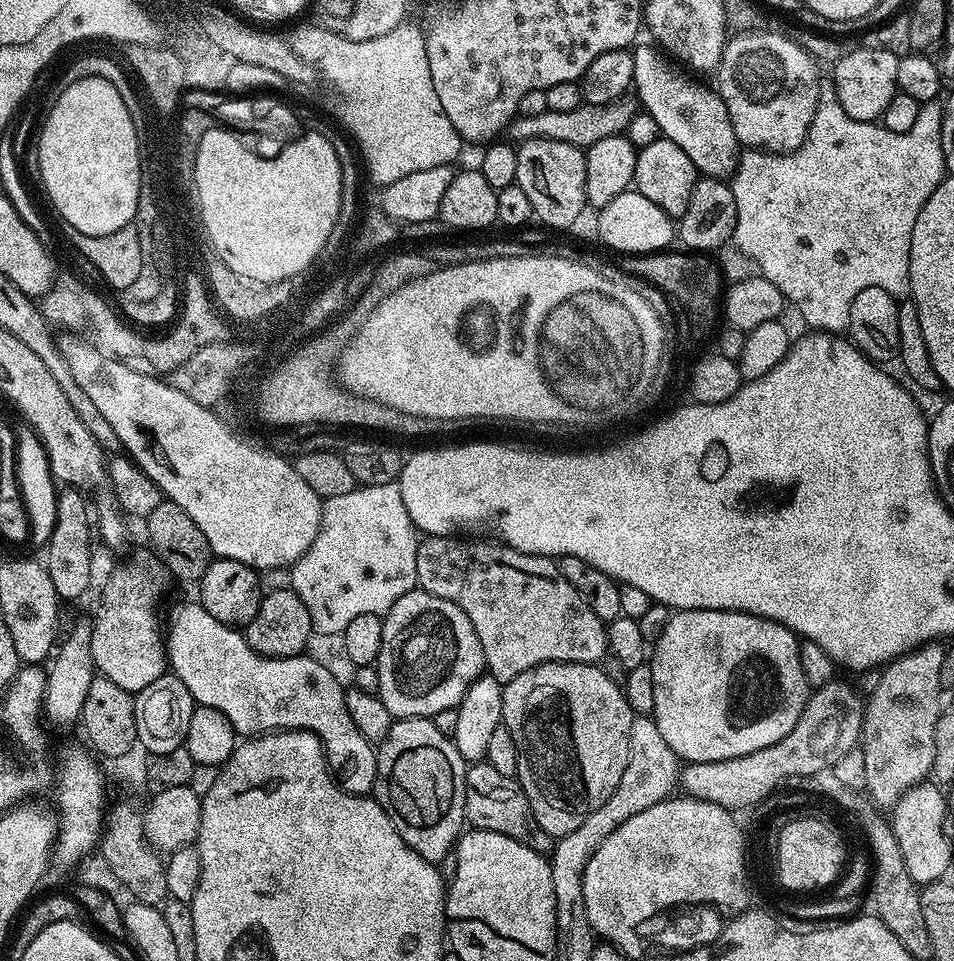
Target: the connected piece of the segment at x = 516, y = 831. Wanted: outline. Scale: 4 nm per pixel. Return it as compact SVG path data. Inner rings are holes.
M472 762L464 774L464 818L473 829L506 834L518 842L533 848L535 852L551 853L554 838L542 830L532 819L530 802L515 776L498 774L494 766L486 762Z

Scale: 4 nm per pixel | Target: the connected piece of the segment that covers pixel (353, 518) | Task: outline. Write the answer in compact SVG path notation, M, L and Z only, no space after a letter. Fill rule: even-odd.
M396 482L357 486L346 494L324 500L323 506L320 530L310 550L290 569L290 587L306 602L313 633L340 634L361 614L383 617L402 594L417 587L418 530L412 525L410 514L406 514L406 502L402 502L402 490Z

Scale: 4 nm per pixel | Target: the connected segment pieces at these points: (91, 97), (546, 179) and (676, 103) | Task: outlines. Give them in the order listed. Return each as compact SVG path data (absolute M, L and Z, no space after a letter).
M86 77L74 82L73 85L66 86L62 92L53 99L52 109L48 112L48 117L44 120L44 125L40 128L40 141L36 144L36 160L40 163L40 180L44 183L44 192L52 199L52 204L56 207L59 219L63 222L71 222L82 234L91 236L109 236L118 230L122 230L126 225L133 223L136 207L138 206L140 174L139 158L141 156L138 134L135 133L134 122L130 118L130 110L126 110L126 102L122 102L122 94L118 94L116 87L106 78Z
M554 138L525 140L516 148L518 174L516 182L522 186L537 221L552 228L568 228L586 212L586 152L570 142L554 142Z
M655 47L639 48L632 52L632 88L643 111L652 115L654 122L658 122L661 137L682 146L682 150L686 150L686 158L694 162L697 173L724 178L735 172L738 141L730 122L730 114L726 110L726 102L722 102L719 91L712 89L711 92L706 85L691 80L696 78L681 71L667 55L661 54Z

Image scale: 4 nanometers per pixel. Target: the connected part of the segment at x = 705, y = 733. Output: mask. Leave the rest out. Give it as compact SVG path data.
M680 610L672 614L666 622L662 636L654 643L650 652L650 663L654 674L654 717L662 738L666 738L666 746L674 750L681 761L701 764L702 762L718 762L726 758L738 758L742 754L754 754L754 750L766 750L766 746L774 746L778 738L786 738L790 730L794 730L794 722L802 714L810 695L808 679L800 657L800 640L795 632L779 624L777 620L768 620L765 616L751 616L749 612L727 612L726 610Z

